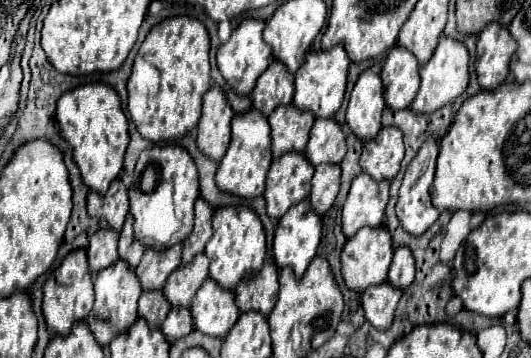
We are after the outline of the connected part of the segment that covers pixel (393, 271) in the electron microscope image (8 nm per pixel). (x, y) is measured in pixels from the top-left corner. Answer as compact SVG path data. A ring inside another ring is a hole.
M396 247L394 251L394 259L388 271L388 283L398 287L398 289L406 289L410 283L414 281L414 257L410 249L404 247Z

